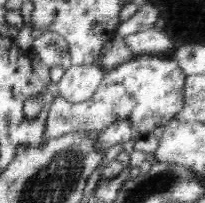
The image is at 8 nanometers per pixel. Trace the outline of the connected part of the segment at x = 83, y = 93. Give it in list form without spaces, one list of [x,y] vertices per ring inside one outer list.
[[[95,62],[92,66],[71,66],[58,81],[58,92],[65,100],[82,101],[91,98],[101,84],[105,72]]]

